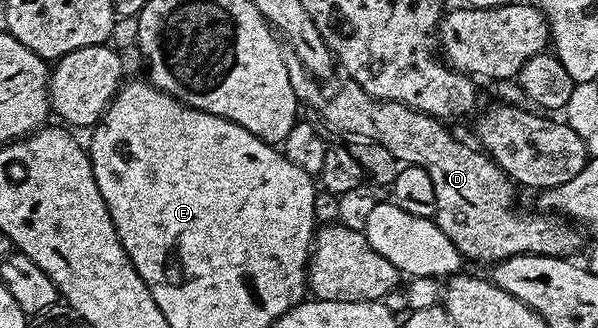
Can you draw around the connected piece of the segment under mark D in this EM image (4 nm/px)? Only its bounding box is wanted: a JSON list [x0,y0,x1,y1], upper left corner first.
[283,51,580,263]

